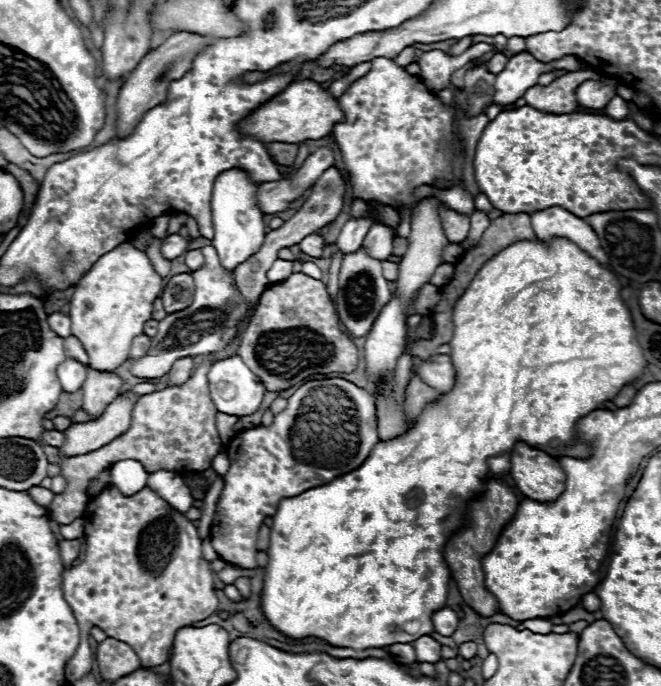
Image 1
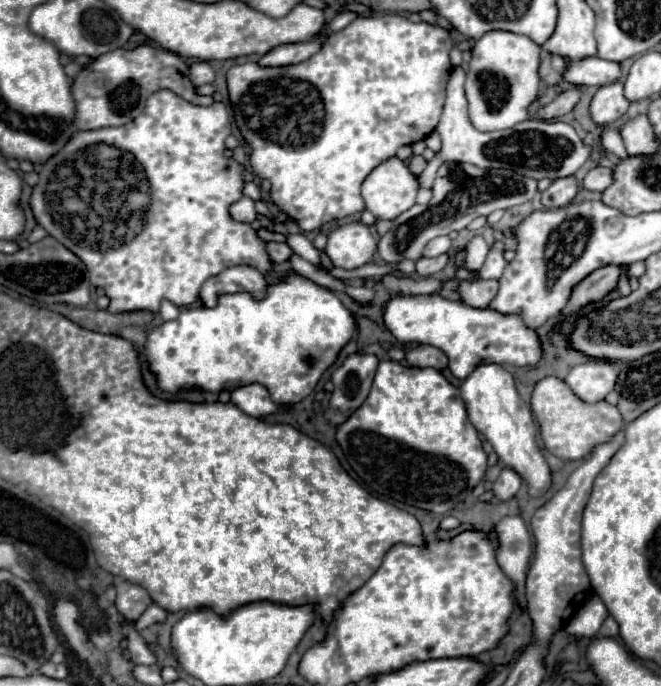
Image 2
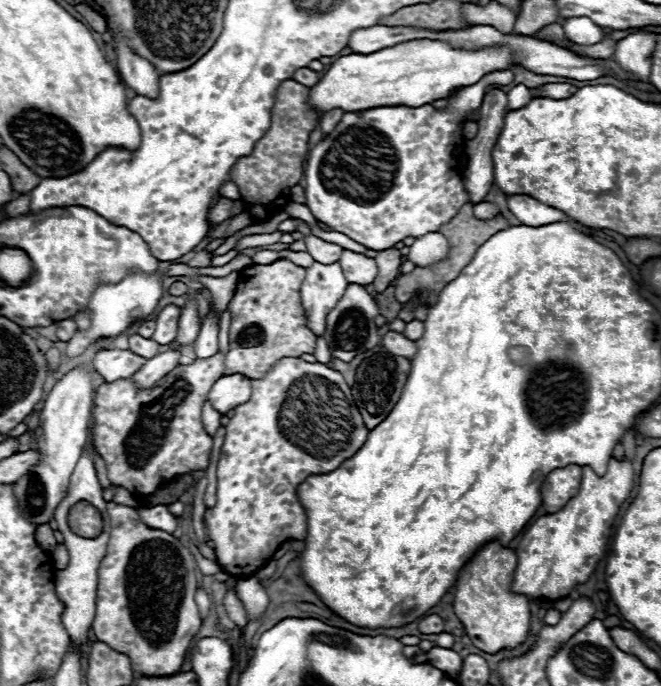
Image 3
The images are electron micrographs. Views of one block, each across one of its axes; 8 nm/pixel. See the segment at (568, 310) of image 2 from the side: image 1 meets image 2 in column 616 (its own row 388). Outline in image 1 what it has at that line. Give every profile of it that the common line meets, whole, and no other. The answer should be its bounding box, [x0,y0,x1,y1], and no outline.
[238,272,358,390]

